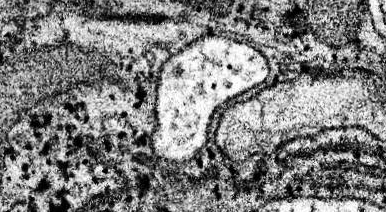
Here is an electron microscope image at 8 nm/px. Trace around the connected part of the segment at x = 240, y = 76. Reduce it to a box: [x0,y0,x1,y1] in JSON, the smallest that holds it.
[152,34,266,164]

